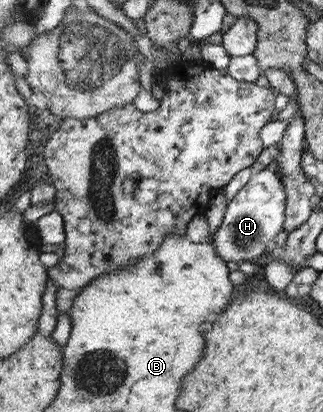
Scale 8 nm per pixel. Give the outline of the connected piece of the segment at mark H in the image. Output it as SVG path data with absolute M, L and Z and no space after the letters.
M258 169L225 207L221 227L210 236L217 254L226 262L241 263L267 253L267 243L284 229L287 221L287 192L273 169Z

